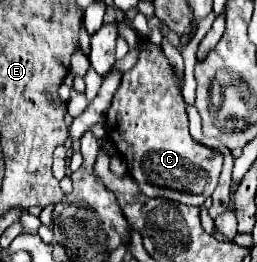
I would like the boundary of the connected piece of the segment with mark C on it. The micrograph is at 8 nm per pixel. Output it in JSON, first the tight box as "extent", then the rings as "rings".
{"extent":[106,22,222,206],"rings":[[[116,22],[130,50],[138,52],[134,68],[122,76],[114,100],[106,112],[106,136],[124,156],[128,174],[136,180],[140,192],[148,198],[168,198],[182,204],[202,206],[212,196],[222,170],[222,154],[198,144],[188,132],[186,104],[174,82],[170,62],[162,50],[150,42],[140,42],[140,36],[124,22]]]}

